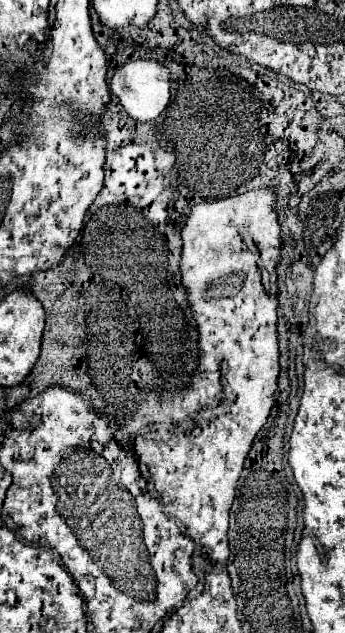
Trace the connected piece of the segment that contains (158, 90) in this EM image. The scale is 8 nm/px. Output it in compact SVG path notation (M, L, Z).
M139 59L120 66L113 75L109 89L118 96L128 115L141 122L151 121L160 116L160 112L168 106L170 100L170 78L168 68L160 66L152 59Z

